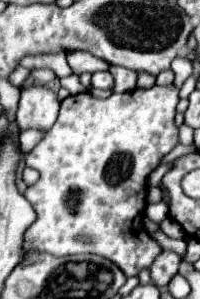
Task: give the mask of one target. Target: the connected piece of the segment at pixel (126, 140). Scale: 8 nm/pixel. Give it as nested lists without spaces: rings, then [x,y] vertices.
[[[153,86],[147,90],[131,90],[113,94],[105,100],[89,92],[67,96],[61,102],[61,112],[47,136],[27,154],[27,166],[39,170],[41,178],[25,190],[27,200],[37,212],[35,222],[25,230],[21,260],[31,250],[53,256],[67,254],[97,254],[115,262],[125,276],[139,276],[143,268],[151,268],[163,248],[143,228],[147,208],[147,178],[179,144],[179,130],[175,126],[175,106],[179,90],[173,86]]]

